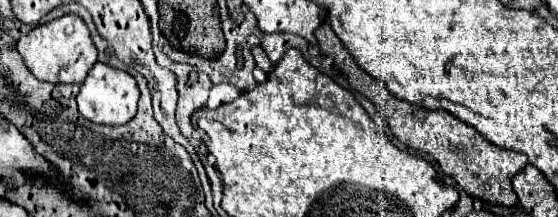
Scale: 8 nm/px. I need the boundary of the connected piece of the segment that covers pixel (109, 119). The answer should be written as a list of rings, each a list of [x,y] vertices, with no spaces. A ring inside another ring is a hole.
[[[97,62],[87,78],[81,84],[81,90],[77,94],[77,106],[79,114],[95,124],[107,124],[107,126],[119,126],[127,124],[135,112],[137,112],[137,100],[139,100],[139,88],[135,78],[129,72],[123,72],[119,68],[111,68],[109,64]]]

